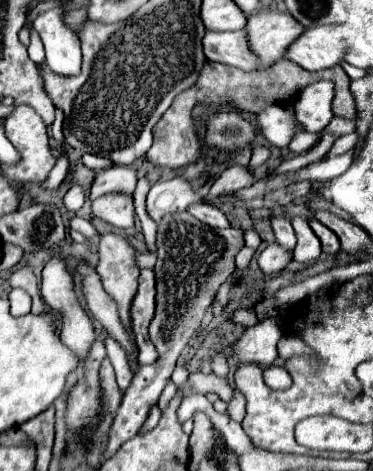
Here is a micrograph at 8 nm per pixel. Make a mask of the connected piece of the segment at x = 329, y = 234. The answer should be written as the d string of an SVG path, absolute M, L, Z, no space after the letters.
M310 220L310 228L314 230L314 234L320 238L320 242L322 242L322 252L326 252L326 254L338 254L338 250L340 250L340 240L338 240L338 236L330 230L330 228L326 228L322 222L318 222L318 220Z

